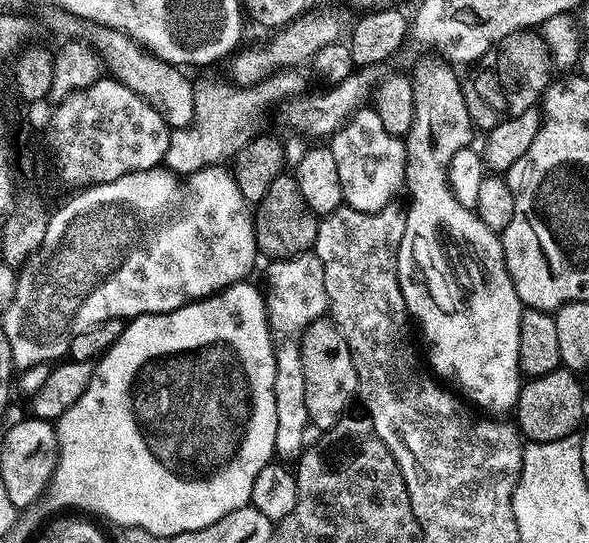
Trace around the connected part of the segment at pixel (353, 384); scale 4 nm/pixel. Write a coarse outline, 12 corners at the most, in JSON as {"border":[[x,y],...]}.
{"border":[[330,317],[305,329],[307,418],[327,431],[348,414],[359,378]]}

